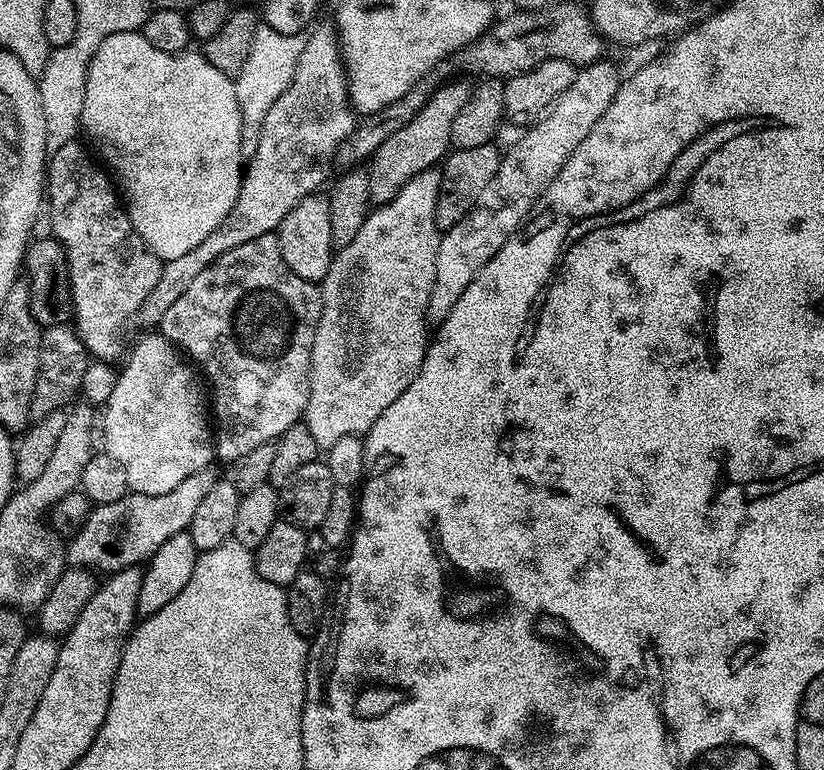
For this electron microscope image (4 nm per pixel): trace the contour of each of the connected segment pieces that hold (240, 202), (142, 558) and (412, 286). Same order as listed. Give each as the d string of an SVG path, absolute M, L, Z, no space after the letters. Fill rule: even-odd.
M331 19L322 20L309 31L306 50L302 50L298 58L289 88L268 108L266 118L260 123L258 146L254 154L247 157L244 180L232 213L224 219L218 231L194 246L190 254L182 254L182 258L169 260L161 267L158 286L138 313L138 320L142 323L159 325L174 298L178 298L178 294L182 294L182 290L186 290L186 286L206 270L206 266L226 254L226 250L242 246L242 242L250 242L267 232L276 232L286 214L290 214L302 198L319 193L320 187L329 183L332 164L334 168L337 163L336 152L356 129L358 116L348 100L348 73L340 54L335 23Z
M205 470L190 474L186 482L178 482L178 486L174 486L174 490L169 490L166 494L151 496L132 492L118 498L118 502L95 505L84 525L67 541L68 564L99 570L101 573L104 571L104 574L143 565L151 560L158 546L166 542L166 538L174 538L174 534L189 531L195 510L217 479L217 473Z
M439 167L422 170L422 174L410 178L410 182L406 182L406 186L402 186L402 190L398 190L398 194L393 200L373 207L368 213L366 222L362 222L362 230L358 230L358 235L354 237L354 242L350 242L350 246L339 249L332 257L330 270L324 275L322 281L320 321L316 327L314 346L312 347L308 405L305 406L302 417L302 422L310 430L310 434L314 434L314 442L317 449L326 450L330 446L334 446L334 442L338 442L341 438L346 438L347 436L363 437L367 434L374 426L374 422L378 422L378 417L381 416L382 410L386 410L386 406L394 406L394 402L398 402L402 390L406 390L406 386L410 386L410 382L414 382L414 378L422 366L424 354L427 352L430 343L430 332L427 332L427 328L430 327L428 303L430 302L430 290L434 286L438 246L442 235L441 229L436 226L438 190L441 186L442 178L440 177Z

